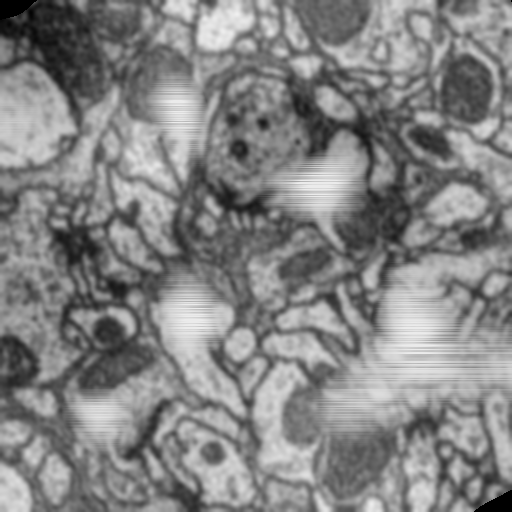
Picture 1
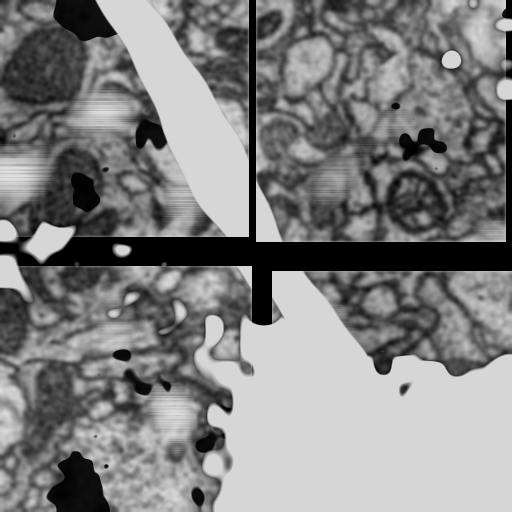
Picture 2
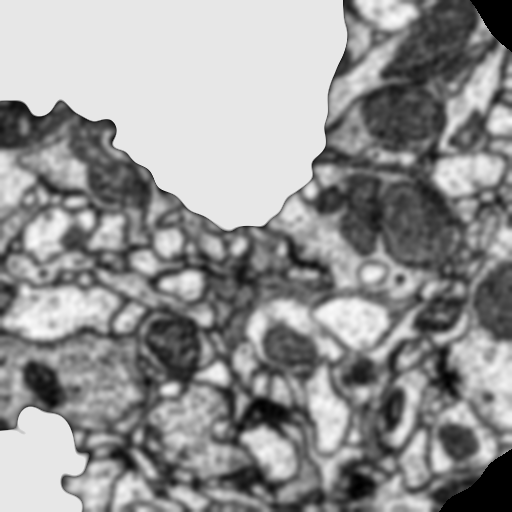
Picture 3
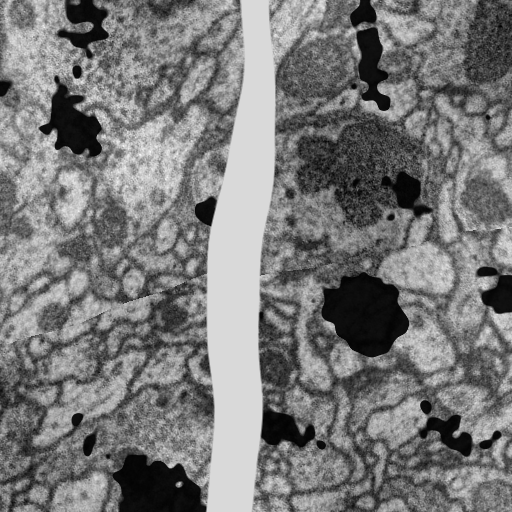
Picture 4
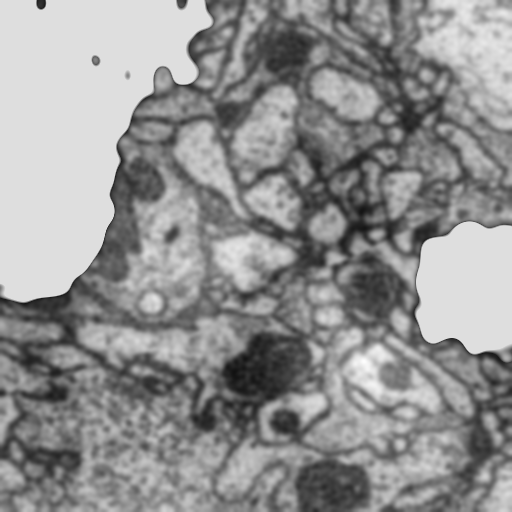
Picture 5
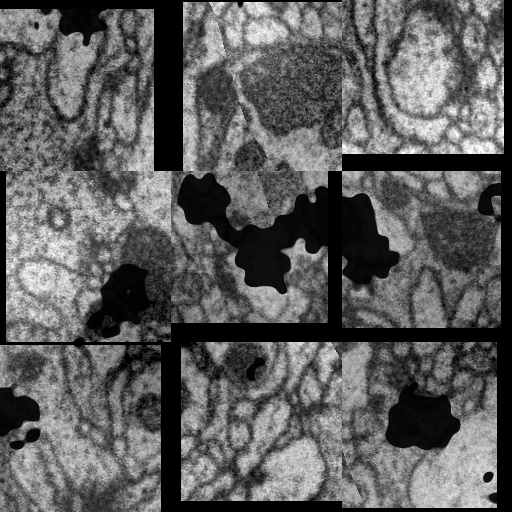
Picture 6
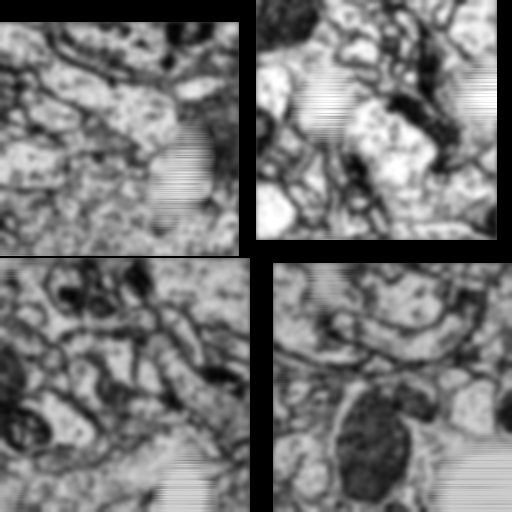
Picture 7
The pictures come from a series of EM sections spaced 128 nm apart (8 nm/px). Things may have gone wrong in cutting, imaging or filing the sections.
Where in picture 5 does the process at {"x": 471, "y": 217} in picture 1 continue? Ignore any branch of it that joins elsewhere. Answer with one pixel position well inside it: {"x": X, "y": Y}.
{"x": 261, "y": 143}

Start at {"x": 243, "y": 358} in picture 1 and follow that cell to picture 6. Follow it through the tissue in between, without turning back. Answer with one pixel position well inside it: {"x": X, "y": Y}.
{"x": 193, "y": 318}

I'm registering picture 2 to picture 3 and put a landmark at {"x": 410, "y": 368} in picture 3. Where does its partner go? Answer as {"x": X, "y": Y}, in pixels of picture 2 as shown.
{"x": 205, "y": 53}

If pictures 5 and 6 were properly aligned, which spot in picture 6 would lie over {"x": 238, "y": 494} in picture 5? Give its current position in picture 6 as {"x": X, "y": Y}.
{"x": 21, "y": 282}

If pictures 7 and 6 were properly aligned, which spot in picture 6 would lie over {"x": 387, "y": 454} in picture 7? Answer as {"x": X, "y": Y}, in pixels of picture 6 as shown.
{"x": 293, "y": 104}

